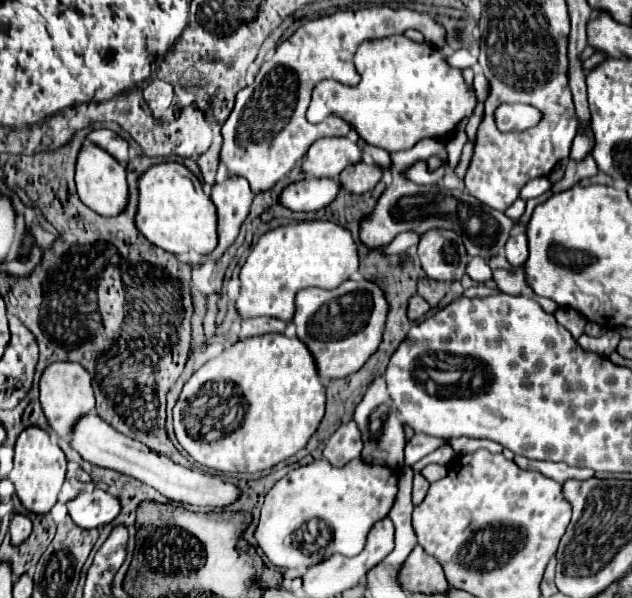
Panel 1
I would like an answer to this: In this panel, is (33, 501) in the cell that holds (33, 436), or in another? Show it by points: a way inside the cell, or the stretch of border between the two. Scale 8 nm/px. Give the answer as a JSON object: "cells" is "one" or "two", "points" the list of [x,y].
{"cells":"one","points":[[36,478]]}

